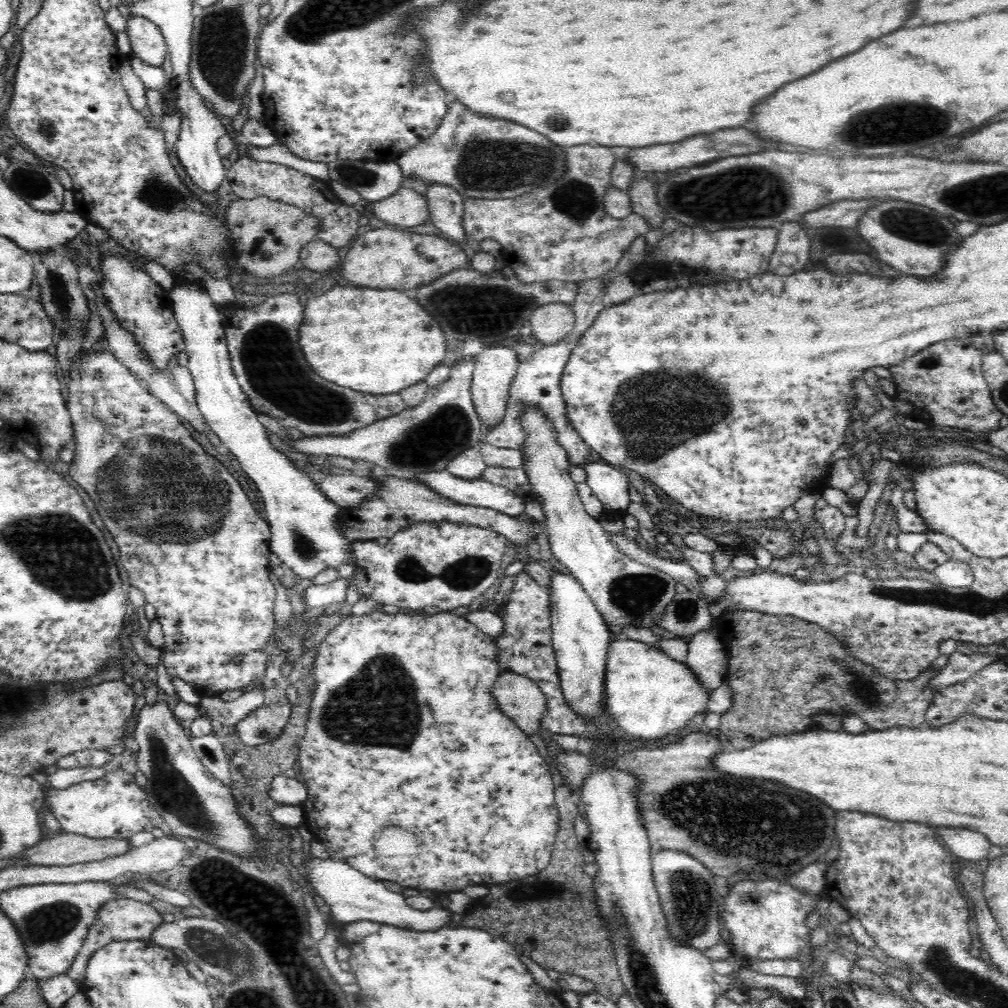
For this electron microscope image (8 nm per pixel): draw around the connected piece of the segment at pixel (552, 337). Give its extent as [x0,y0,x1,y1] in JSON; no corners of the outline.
[530,302,575,346]

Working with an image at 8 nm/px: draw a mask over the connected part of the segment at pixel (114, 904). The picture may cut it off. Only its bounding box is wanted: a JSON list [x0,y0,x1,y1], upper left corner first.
[67,896,162,986]

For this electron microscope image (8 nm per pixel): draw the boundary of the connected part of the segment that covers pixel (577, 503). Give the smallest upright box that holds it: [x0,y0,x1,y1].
[521,405,680,639]

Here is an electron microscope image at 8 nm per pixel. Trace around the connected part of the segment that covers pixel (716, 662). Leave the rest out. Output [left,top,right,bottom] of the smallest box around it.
[685,627,729,690]

